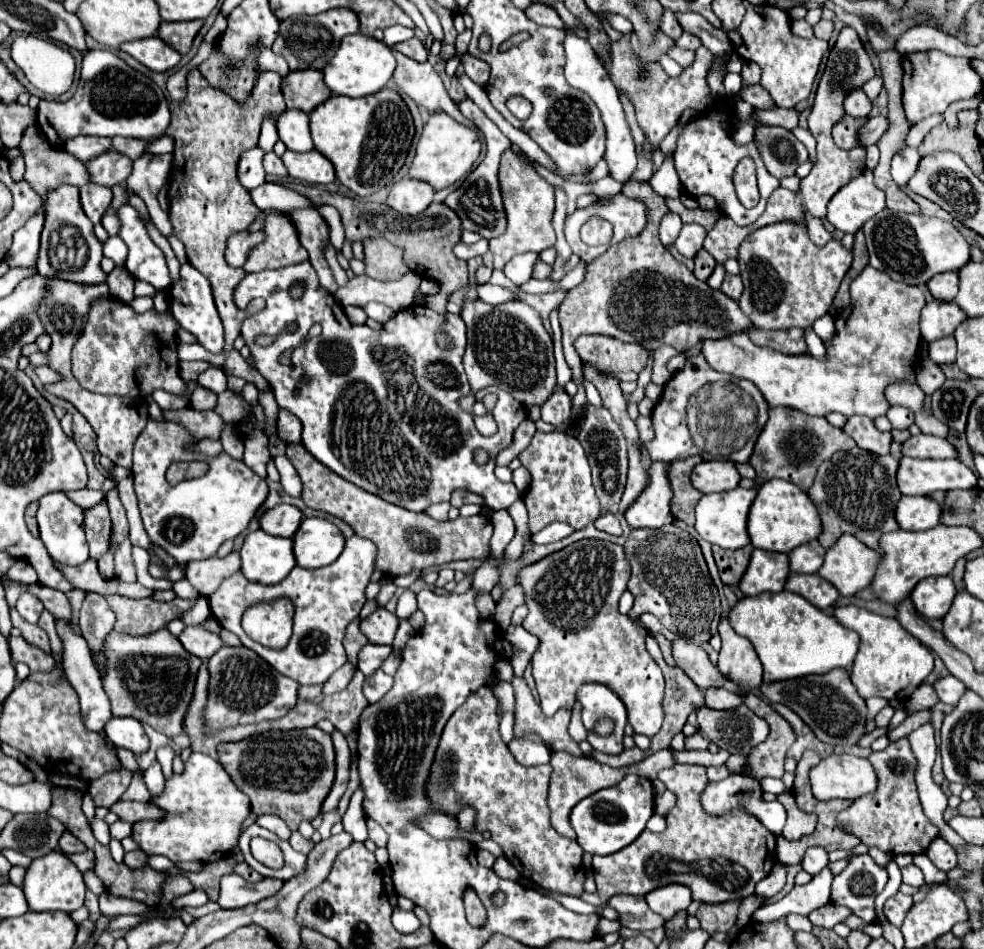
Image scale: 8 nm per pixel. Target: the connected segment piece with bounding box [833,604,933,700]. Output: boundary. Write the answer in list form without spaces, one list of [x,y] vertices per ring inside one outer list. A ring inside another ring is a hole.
[[[847,604],[833,608],[833,616],[839,624],[855,630],[861,638],[857,658],[851,670],[851,682],[855,684],[859,696],[863,700],[871,696],[881,698],[907,698],[909,690],[915,690],[933,672],[933,654],[921,644],[915,636],[911,636],[897,620],[873,614],[865,608]]]

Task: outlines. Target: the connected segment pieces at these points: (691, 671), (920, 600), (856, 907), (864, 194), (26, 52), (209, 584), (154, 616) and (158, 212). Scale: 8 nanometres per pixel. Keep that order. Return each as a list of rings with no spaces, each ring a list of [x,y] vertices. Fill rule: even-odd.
[[[683,638],[673,640],[673,658],[677,666],[699,686],[699,688],[715,688],[725,682],[719,676],[719,670],[709,662],[703,648],[689,644]]]
[[[949,576],[925,578],[911,592],[911,602],[923,618],[941,620],[949,612],[955,594],[957,590]]]
[[[851,854],[847,868],[833,878],[831,902],[849,906],[865,922],[875,920],[875,898],[887,884],[887,870],[877,866],[869,854]]]
[[[865,170],[831,198],[827,208],[827,220],[837,230],[845,234],[855,234],[869,218],[873,218],[883,208],[883,190],[873,184],[873,172]]]
[[[19,36],[11,46],[11,56],[13,56],[15,64],[25,72],[27,80],[41,92],[45,92],[49,96],[61,96],[71,88],[73,56],[69,54],[69,50],[65,50],[49,40],[41,40],[37,36]]]
[[[235,550],[225,558],[193,560],[187,564],[187,580],[197,592],[215,592],[225,578],[239,570],[239,566],[241,560]]]
[[[121,594],[105,596],[107,604],[115,612],[117,620],[113,630],[129,636],[145,636],[161,630],[179,612],[187,610],[195,600],[175,598],[171,602],[157,602],[151,598],[127,598]]]
[[[143,152],[135,160],[133,174],[127,180],[127,186],[139,198],[143,198],[148,212],[151,214],[151,220],[155,222],[155,226],[159,228],[159,232],[163,236],[169,236],[173,230],[171,230],[171,222],[169,222],[167,212],[161,210],[159,206],[157,192],[165,184],[165,178],[167,178],[167,172],[171,170],[171,164],[173,164],[173,154],[155,156],[155,154]]]

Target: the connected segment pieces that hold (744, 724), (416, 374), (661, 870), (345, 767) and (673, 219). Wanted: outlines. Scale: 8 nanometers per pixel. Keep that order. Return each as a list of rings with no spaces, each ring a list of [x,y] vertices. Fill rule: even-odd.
[[[745,704],[723,711],[703,706],[697,716],[701,732],[731,754],[749,754],[749,750],[761,744],[769,732],[767,722],[763,722],[763,718],[755,720],[755,714]]]
[[[309,260],[287,268],[245,274],[245,278],[235,288],[235,296],[233,296],[235,304],[247,306],[251,298],[257,296],[265,298],[267,306],[265,310],[249,316],[243,322],[245,344],[255,356],[259,374],[273,386],[279,408],[289,410],[301,420],[303,424],[301,444],[305,446],[307,452],[311,452],[311,456],[315,456],[315,460],[319,460],[323,466],[327,466],[347,482],[353,482],[355,486],[413,512],[423,512],[427,506],[435,502],[449,502],[449,496],[455,488],[463,488],[479,494],[485,500],[485,510],[489,512],[509,508],[515,502],[519,490],[515,488],[515,484],[499,482],[493,474],[493,468],[495,468],[495,456],[513,444],[513,432],[527,418],[527,408],[521,402],[517,402],[511,394],[491,386],[475,392],[477,404],[473,406],[471,414],[459,410],[457,406],[459,396],[471,392],[467,374],[463,370],[465,322],[461,320],[461,316],[445,314],[443,318],[439,318],[439,314],[427,308],[425,304],[417,304],[399,310],[379,330],[371,330],[367,324],[355,326],[347,320],[343,306],[335,300],[335,296],[319,284],[319,278]],[[295,280],[305,282],[305,294],[299,300],[293,300],[287,294],[291,282]],[[313,324],[321,324],[323,332],[317,338],[305,340]],[[289,326],[295,326],[295,330],[289,332],[287,330]],[[437,328],[443,328],[453,336],[453,350],[445,352],[435,346],[433,334]],[[259,334],[271,336],[273,344],[259,346],[255,342]],[[287,350],[291,350],[289,366],[281,364],[281,356]],[[487,394],[497,394],[497,404],[491,410],[485,404],[481,404],[481,400]],[[485,414],[491,414],[497,422],[497,432],[493,436],[479,434],[479,430],[473,424],[475,416],[485,416]],[[479,448],[489,454],[487,464],[475,462],[475,450]]]
[[[675,764],[673,768],[661,770],[659,780],[677,794],[677,804],[667,812],[667,828],[661,834],[655,834],[651,830],[645,830],[635,842],[631,842],[627,848],[611,854],[611,856],[593,856],[593,872],[597,878],[597,892],[583,892],[580,898],[591,902],[593,906],[605,904],[615,894],[647,894],[657,886],[665,884],[685,884],[693,892],[693,900],[705,902],[705,904],[719,904],[735,898],[745,898],[755,892],[757,882],[761,882],[765,876],[769,876],[777,856],[775,856],[775,836],[759,824],[759,820],[751,814],[735,808],[732,812],[725,812],[723,816],[715,816],[703,810],[701,794],[707,786],[706,768],[697,765]]]
[[[335,732],[331,738],[333,738],[333,746],[335,746],[335,782],[333,782],[333,788],[321,806],[321,812],[331,812],[337,808],[337,802],[341,800],[341,796],[347,788],[347,780],[349,780],[349,746],[347,746],[347,740],[341,732]]]
[[[669,212],[669,214],[661,220],[659,236],[661,236],[661,244],[663,244],[665,248],[669,248],[671,244],[675,244],[675,240],[677,240],[677,236],[679,236],[681,226],[683,226],[681,218],[679,218],[677,214],[673,214],[673,212]]]

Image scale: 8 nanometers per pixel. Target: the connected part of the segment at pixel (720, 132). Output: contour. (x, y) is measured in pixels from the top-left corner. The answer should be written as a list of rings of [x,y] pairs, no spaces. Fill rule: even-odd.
[[[715,106],[711,112],[691,120],[689,124],[683,124],[683,134],[679,136],[677,140],[677,150],[675,150],[675,168],[677,168],[677,174],[679,174],[679,180],[683,184],[683,188],[687,190],[687,194],[691,196],[701,196],[701,194],[709,194],[717,200],[719,208],[723,214],[727,214],[735,224],[739,226],[749,226],[753,224],[765,210],[765,204],[767,204],[767,198],[771,196],[771,192],[775,188],[779,188],[779,180],[773,178],[763,162],[761,162],[761,156],[755,148],[755,142],[749,142],[747,146],[735,146],[733,140],[731,140],[731,114],[729,112],[723,112],[721,106]],[[741,158],[753,158],[755,160],[755,166],[757,166],[757,182],[759,182],[759,192],[761,192],[761,200],[755,208],[747,210],[739,198],[737,198],[737,192],[735,192],[735,186],[733,186],[733,170],[737,166],[737,162]]]

